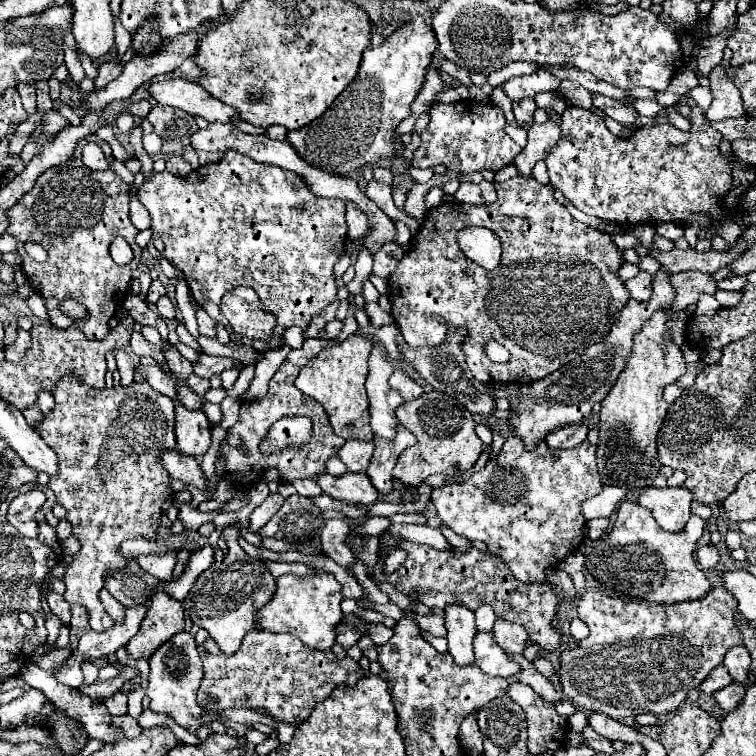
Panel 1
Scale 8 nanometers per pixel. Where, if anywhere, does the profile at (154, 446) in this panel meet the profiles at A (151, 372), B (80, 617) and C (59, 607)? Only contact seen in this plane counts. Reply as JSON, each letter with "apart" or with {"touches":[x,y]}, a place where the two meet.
{"A":{"touches":[158,391]},"B":{"touches":[85,609]},"C":{"touches":[66,601]}}

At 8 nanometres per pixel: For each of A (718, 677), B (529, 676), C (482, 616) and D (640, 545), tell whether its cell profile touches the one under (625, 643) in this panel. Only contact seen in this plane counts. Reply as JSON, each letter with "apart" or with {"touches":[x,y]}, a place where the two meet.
{"A":{"touches":[709,673]},"B":{"touches":[562,692]},"C":"apart","D":{"touches":[662,603]}}

